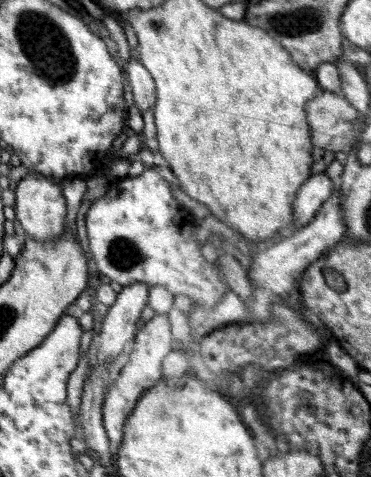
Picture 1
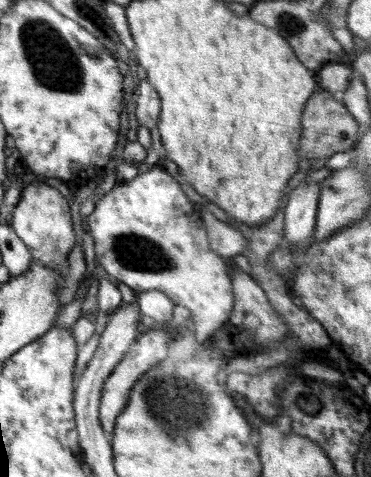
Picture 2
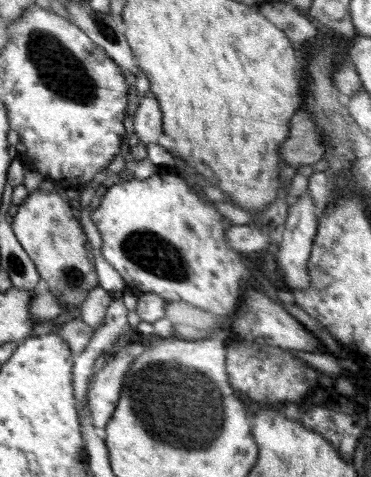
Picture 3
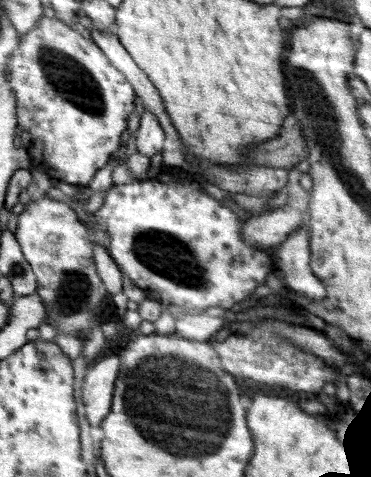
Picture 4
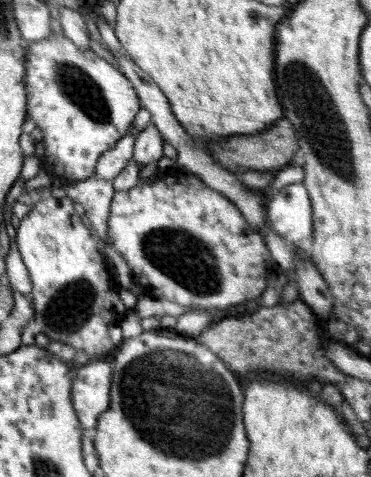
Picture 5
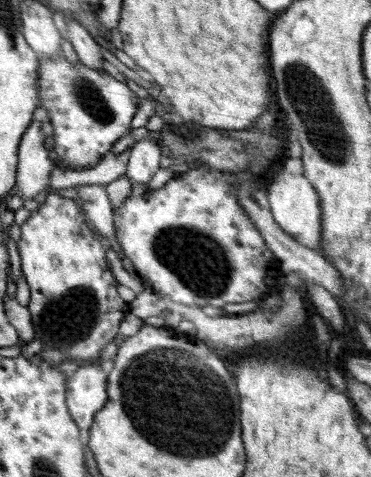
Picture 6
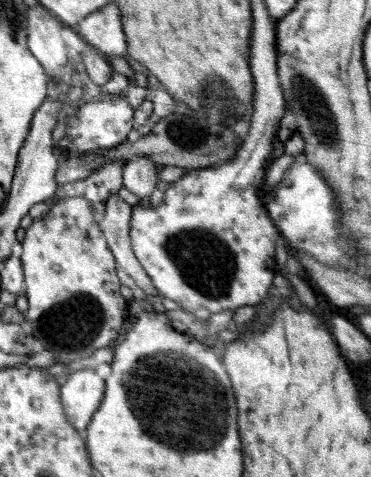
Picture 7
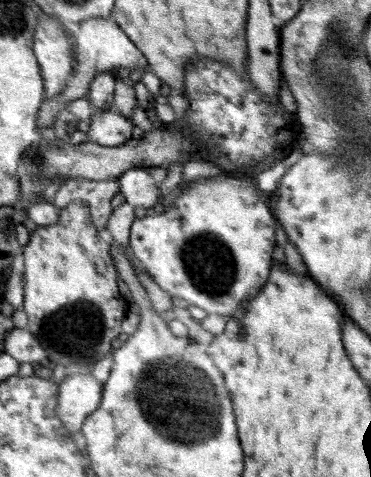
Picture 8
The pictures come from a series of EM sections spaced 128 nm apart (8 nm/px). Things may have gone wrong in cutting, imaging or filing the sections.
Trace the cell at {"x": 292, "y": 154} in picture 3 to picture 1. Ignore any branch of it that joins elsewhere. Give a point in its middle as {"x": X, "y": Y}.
{"x": 335, "y": 125}

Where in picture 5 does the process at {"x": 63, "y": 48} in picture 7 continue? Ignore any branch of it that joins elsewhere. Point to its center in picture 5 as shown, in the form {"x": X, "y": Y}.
{"x": 32, "y": 15}

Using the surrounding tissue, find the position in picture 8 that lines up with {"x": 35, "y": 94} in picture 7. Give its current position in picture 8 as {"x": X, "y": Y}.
{"x": 35, "y": 94}

